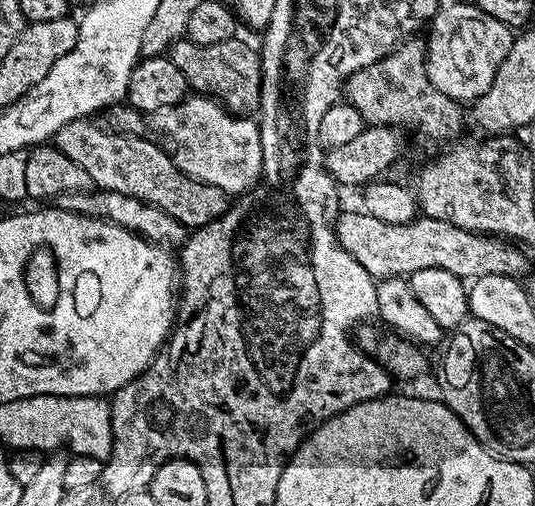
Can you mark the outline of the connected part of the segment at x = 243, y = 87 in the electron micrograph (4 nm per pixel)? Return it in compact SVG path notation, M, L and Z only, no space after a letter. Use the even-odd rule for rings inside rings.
M240 36L227 43L197 45L182 39L169 46L167 55L187 79L190 90L201 95L212 95L234 115L253 115L261 108L261 59L256 48L241 41Z

